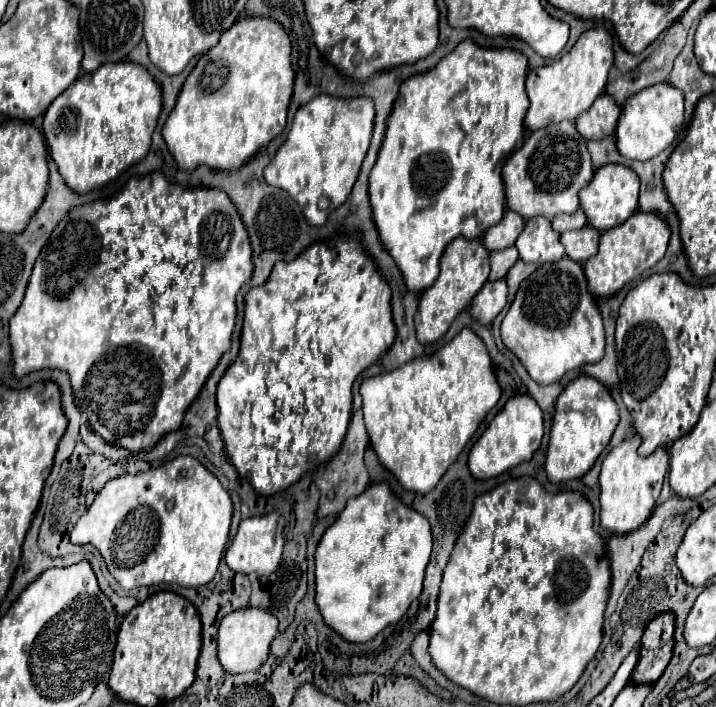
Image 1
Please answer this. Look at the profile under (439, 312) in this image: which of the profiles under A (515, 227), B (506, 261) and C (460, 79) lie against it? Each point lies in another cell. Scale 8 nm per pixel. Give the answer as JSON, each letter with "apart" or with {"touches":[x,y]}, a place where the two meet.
{"A":{"touches":[484,245]},"B":{"touches":[490,265]},"C":{"touches":[441,256]}}

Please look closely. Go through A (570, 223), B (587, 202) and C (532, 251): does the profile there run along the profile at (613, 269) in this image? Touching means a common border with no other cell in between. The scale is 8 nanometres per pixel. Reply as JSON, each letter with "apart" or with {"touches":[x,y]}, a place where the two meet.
{"A":"apart","B":{"touches":[620,223]},"C":"apart"}

